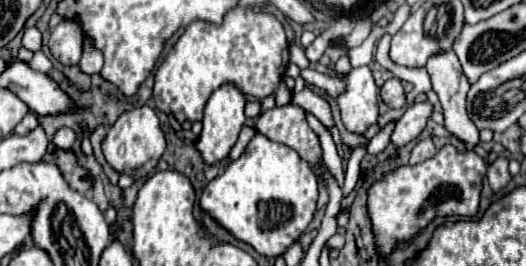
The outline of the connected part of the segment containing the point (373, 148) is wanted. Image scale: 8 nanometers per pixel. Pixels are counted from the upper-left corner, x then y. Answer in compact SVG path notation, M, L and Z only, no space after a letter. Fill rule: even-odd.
M394 122L386 124L386 126L368 142L368 154L378 156L378 154L390 144L390 132L392 132L392 128L394 128Z

